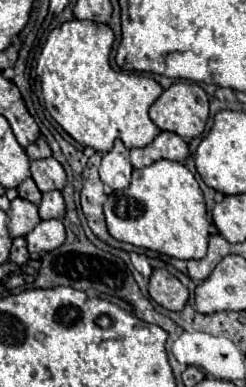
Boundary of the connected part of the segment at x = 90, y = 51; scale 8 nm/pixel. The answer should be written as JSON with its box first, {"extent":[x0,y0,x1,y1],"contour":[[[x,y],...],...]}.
{"extent":[36,18,164,154],"contour":[[[74,18],[50,32],[50,36],[40,52],[38,64],[36,64],[36,74],[42,82],[42,98],[44,98],[44,104],[46,104],[46,110],[50,112],[50,116],[78,144],[90,146],[100,154],[106,154],[108,150],[112,150],[112,144],[116,138],[120,138],[126,148],[144,148],[160,134],[160,128],[148,118],[148,110],[156,102],[156,98],[164,92],[162,86],[148,76],[114,72],[110,66],[112,44],[114,44],[114,32],[110,30],[108,24]]]}

